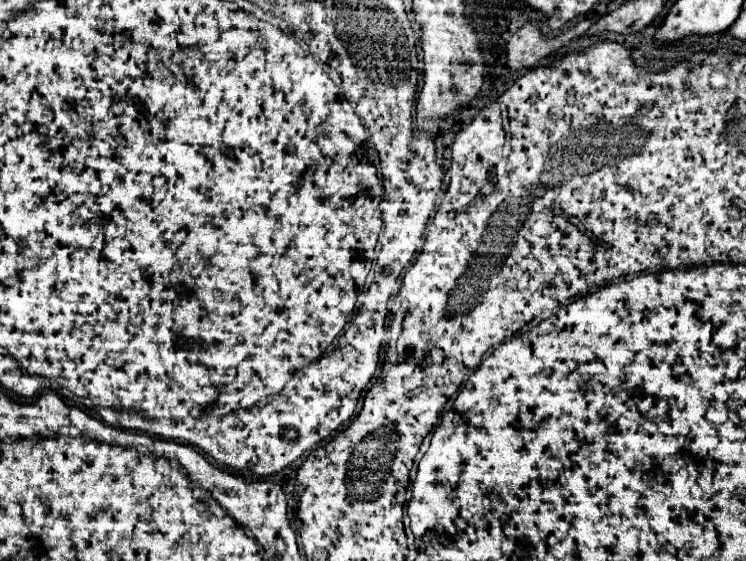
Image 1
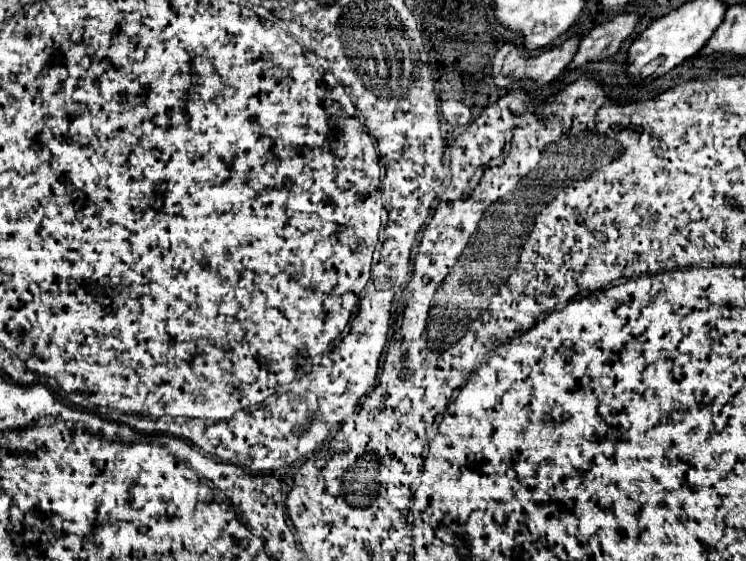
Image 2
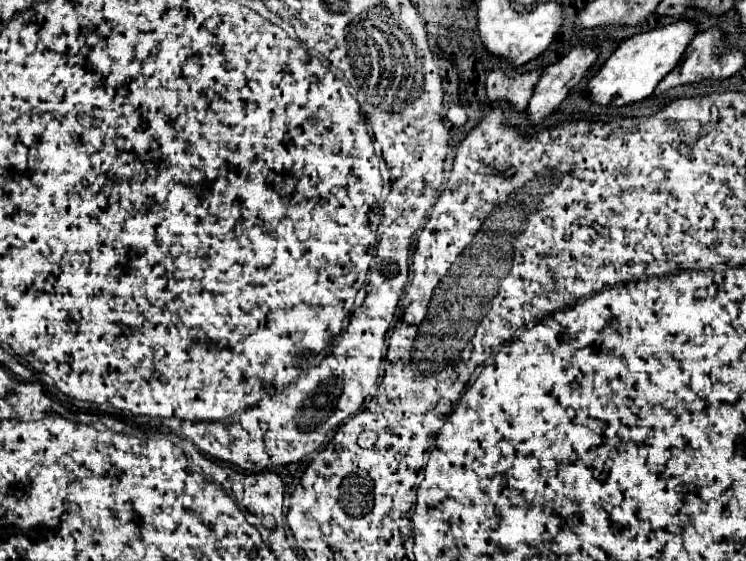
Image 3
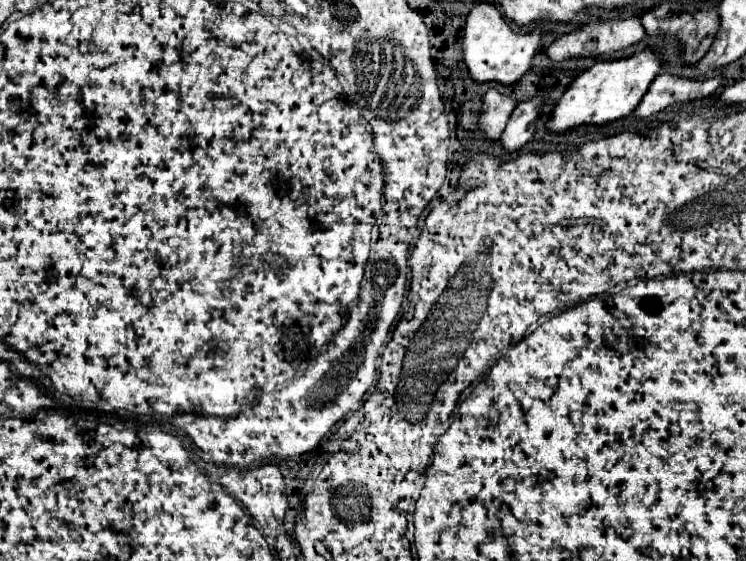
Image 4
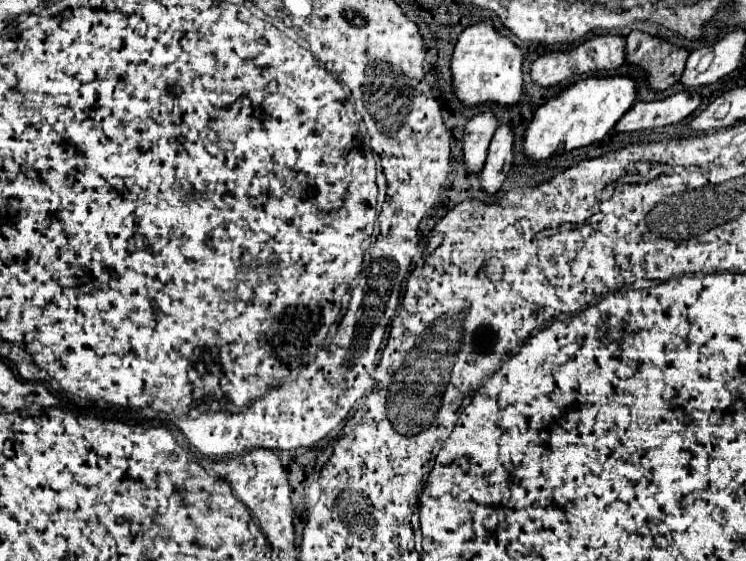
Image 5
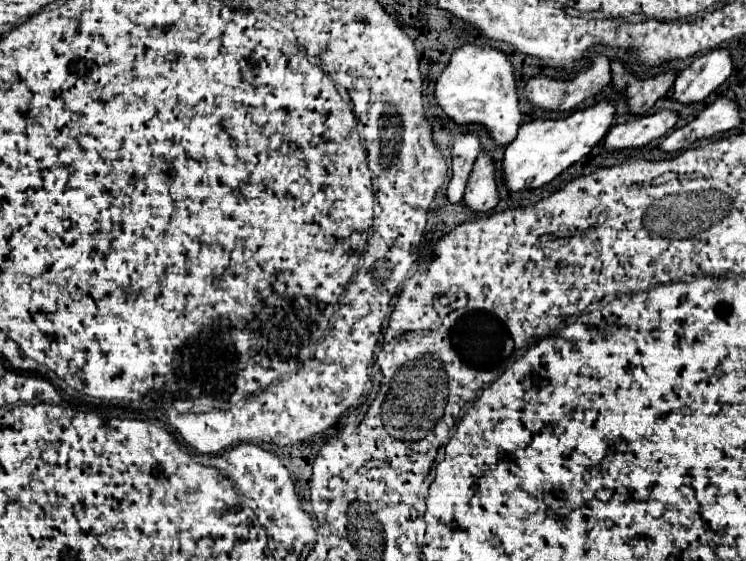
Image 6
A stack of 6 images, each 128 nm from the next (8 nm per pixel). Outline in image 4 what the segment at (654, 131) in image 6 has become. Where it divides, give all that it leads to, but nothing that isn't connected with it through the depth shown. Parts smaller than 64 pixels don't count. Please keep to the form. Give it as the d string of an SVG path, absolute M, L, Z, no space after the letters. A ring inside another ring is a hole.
M660 74L650 84L646 96L642 98L640 106L634 110L638 118L648 118L674 102L686 102L694 98L710 96L720 84L724 76L702 78L702 80L688 80L680 78L678 74Z

